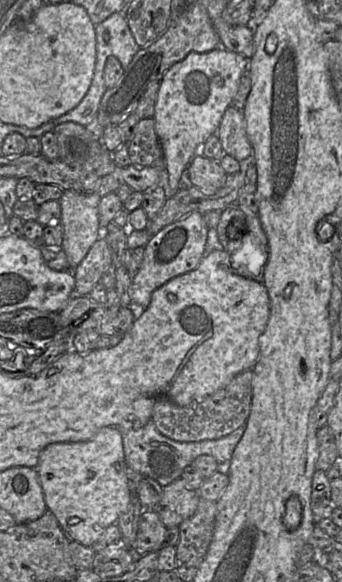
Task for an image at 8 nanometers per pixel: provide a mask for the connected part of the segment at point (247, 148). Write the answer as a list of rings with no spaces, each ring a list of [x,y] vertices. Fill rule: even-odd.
[[[230,105],[224,112],[217,132],[225,152],[239,162],[253,154],[243,110]]]

